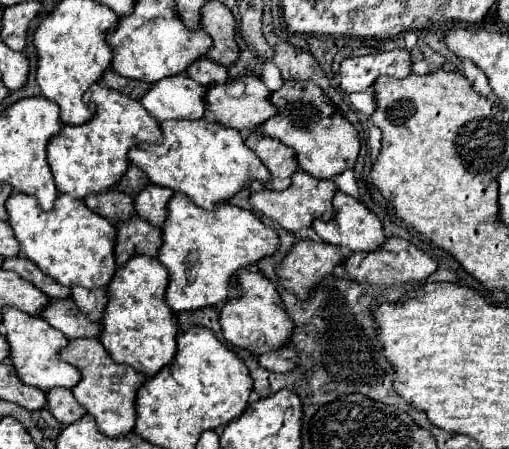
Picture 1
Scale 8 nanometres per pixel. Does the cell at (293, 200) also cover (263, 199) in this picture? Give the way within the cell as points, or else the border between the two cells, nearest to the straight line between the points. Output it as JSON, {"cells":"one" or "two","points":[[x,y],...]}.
{"cells":"one","points":[[278,199]]}

